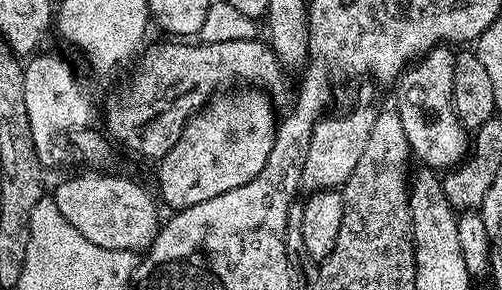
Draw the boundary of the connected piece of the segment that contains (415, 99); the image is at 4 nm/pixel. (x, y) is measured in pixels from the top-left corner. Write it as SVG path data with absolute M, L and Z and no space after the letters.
M442 43L428 56L416 58L396 82L395 111L403 123L412 156L434 171L448 171L461 164L467 156L471 141L453 110L453 80L457 53Z

